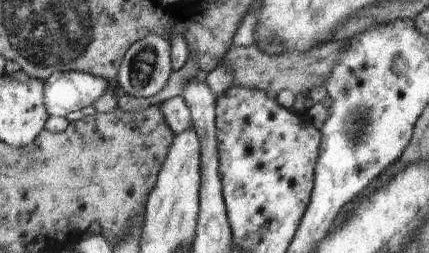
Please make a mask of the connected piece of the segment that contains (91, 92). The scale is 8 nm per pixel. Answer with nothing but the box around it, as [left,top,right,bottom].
[44,72,108,117]

